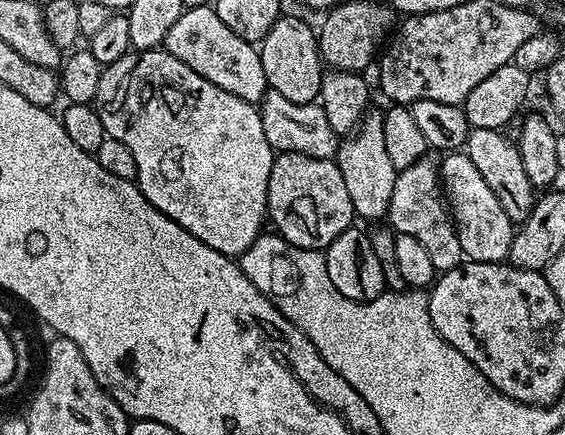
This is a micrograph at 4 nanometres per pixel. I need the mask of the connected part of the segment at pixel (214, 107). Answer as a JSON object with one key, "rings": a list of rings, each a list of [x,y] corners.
{"rings":[[[157,48],[123,54],[118,60],[114,60],[114,64],[105,66],[102,80],[98,80],[98,92],[94,105],[97,112],[100,113],[105,135],[126,144],[126,148],[130,148],[136,165],[134,181],[146,196],[146,200],[150,200],[150,204],[154,204],[154,208],[158,208],[158,212],[170,216],[170,220],[174,220],[174,224],[186,228],[186,232],[190,232],[190,236],[198,236],[198,240],[202,240],[202,244],[210,244],[210,248],[214,248],[214,252],[239,256],[246,252],[246,248],[250,248],[250,244],[254,244],[254,240],[265,229],[268,218],[268,185],[270,184],[270,168],[274,151],[270,140],[266,140],[265,130],[262,129],[260,111],[253,103],[218,88],[218,84],[210,84],[210,80],[198,76],[198,72],[194,72],[194,68],[186,68],[186,64],[182,64],[182,60],[170,56],[168,51],[163,48]]]}

